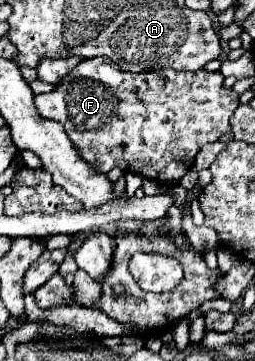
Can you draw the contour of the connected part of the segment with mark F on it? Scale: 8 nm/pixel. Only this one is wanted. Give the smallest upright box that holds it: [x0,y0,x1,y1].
[34,56,238,185]

